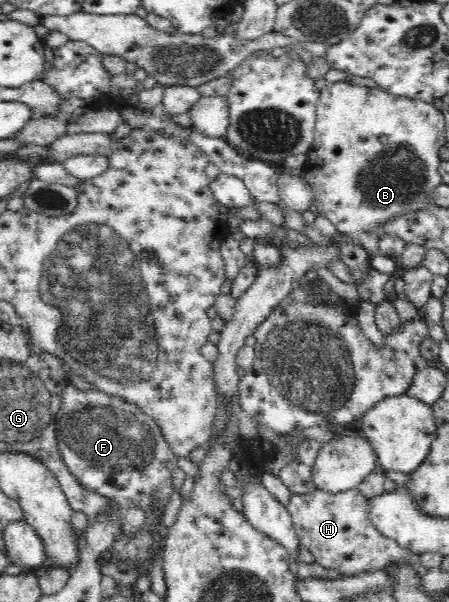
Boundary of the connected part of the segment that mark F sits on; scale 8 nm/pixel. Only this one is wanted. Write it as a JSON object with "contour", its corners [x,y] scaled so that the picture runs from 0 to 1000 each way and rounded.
{"contour":[[[149,636],[120,708],[140,764],[187,809],[256,826],[276,846],[318,846],[325,874],[350,867],[327,855],[334,816],[350,812],[363,836],[372,836],[385,816],[381,781],[396,769],[392,752],[367,733],[341,693],[269,659],[209,646],[176,646]]]}

